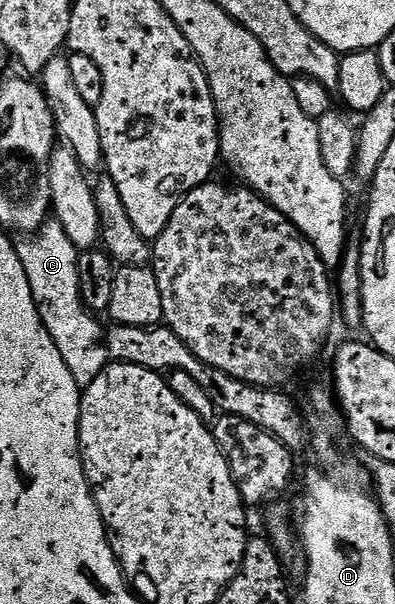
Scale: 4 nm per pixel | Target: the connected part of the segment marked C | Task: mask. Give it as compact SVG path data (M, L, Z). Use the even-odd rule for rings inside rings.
M49 219L38 231L23 237L16 244L16 253L26 270L26 282L30 282L30 294L38 306L38 314L66 362L66 370L74 374L74 382L81 390L88 388L98 374L110 363L106 332L95 315L84 307L82 294L78 290L78 258L81 249L66 238L66 230L56 219Z

